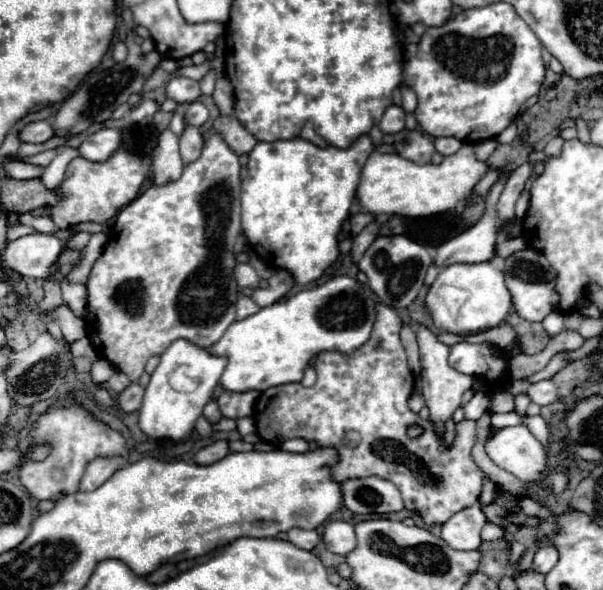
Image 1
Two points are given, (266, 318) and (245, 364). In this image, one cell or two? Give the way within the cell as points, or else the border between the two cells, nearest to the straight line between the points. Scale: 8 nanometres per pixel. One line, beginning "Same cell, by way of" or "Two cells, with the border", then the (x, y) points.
Same cell, by way of (262, 349)

